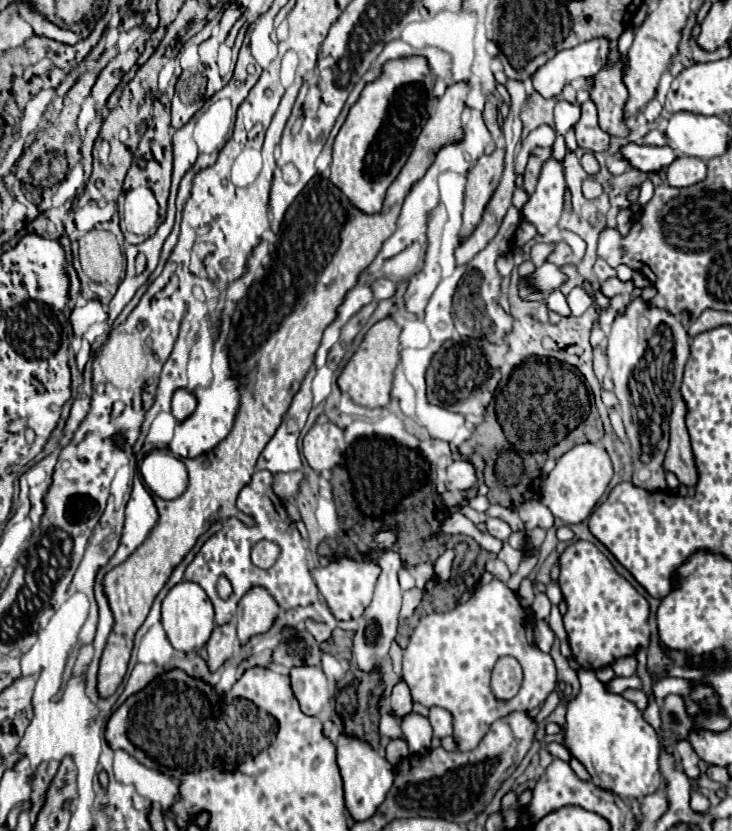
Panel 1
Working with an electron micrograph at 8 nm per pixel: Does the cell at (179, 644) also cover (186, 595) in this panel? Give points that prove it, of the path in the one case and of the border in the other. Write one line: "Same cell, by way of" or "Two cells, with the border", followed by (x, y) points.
Same cell, by way of (187, 629)

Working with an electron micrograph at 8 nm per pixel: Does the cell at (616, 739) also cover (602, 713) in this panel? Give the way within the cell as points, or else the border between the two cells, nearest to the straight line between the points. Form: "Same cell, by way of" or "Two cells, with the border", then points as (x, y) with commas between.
Same cell, by way of (606, 726)

